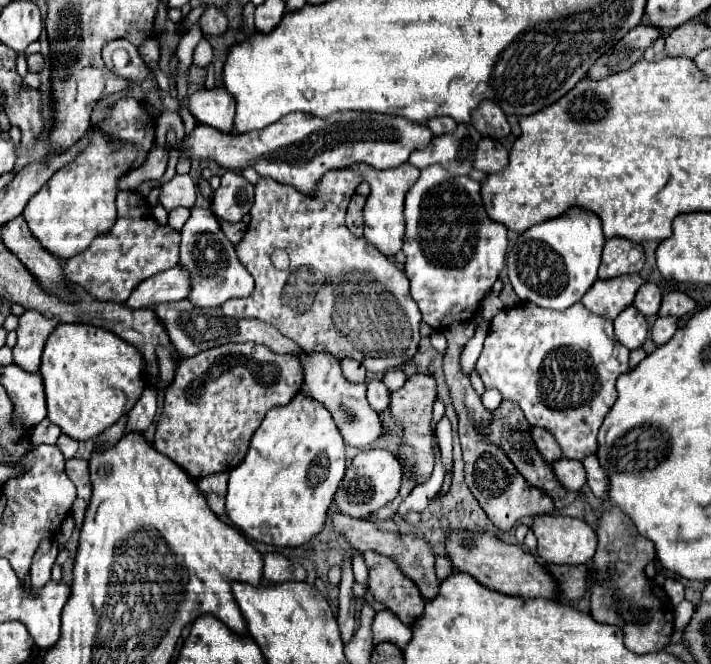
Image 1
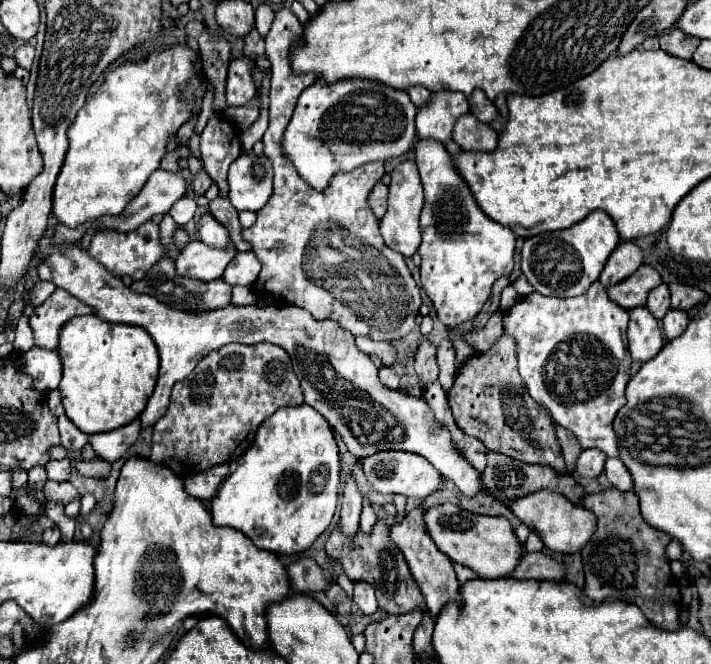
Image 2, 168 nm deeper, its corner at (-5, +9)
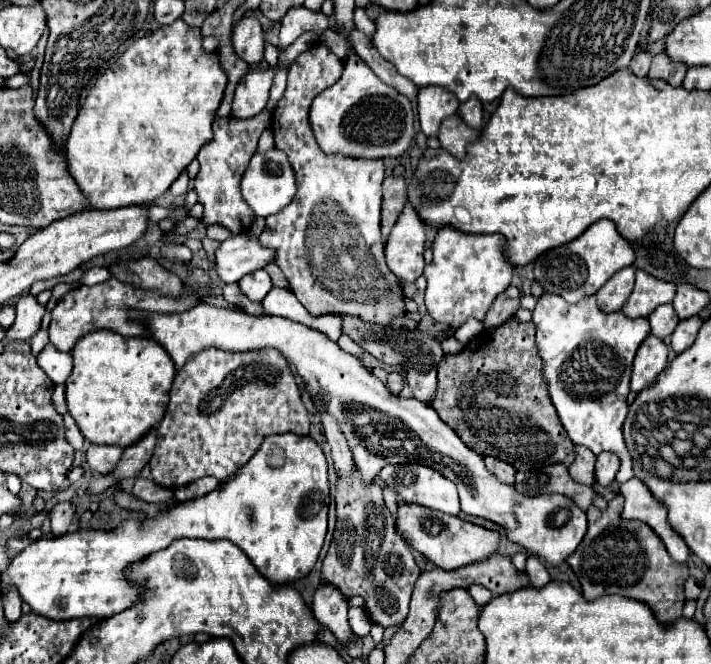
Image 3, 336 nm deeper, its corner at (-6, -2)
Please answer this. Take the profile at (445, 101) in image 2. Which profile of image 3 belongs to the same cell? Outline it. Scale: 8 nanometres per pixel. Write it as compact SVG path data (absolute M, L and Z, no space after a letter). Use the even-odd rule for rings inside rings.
M426 87L420 89L418 95L418 115L420 115L420 127L426 137L436 137L442 119L456 113L460 107L460 101L442 87Z

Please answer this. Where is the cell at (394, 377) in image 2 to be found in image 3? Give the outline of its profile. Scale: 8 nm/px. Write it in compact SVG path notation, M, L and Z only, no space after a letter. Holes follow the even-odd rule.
M390 373L388 375L388 381L386 381L386 387L394 393L394 395L400 395L400 391L402 391L402 387L404 387L404 379L402 379L402 375L400 373Z

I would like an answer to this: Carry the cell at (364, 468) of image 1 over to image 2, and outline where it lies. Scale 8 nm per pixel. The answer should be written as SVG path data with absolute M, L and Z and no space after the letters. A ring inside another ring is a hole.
M397 450L377 452L377 454L361 460L361 464L363 464L369 484L381 494L403 494L403 496L413 496L413 498L427 498L433 492L443 490L441 472L423 456L417 456L411 452L409 454L397 452Z

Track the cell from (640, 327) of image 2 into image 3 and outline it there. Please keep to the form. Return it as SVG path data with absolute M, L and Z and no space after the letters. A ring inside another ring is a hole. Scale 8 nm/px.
M648 335L642 341L642 347L636 351L630 389L634 393L638 393L646 385L654 383L654 379L666 367L666 363L668 363L668 347L666 347L666 343L662 339L658 339L658 337L654 337L654 335Z

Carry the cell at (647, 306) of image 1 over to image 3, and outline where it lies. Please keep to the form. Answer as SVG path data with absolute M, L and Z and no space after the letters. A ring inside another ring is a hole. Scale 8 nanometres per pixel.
M662 305L648 317L648 321L650 321L650 327L652 327L652 335L666 339L666 337L672 335L672 331L676 329L680 319L678 319L672 305Z

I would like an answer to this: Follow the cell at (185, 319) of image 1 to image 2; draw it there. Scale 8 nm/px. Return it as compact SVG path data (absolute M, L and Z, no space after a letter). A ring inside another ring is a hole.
M161 258L157 264L153 264L149 274L145 274L145 280L133 282L131 288L135 292L149 294L149 296L161 300L163 304L169 304L171 308L181 308L181 310L187 310L187 312L205 312L205 310L221 308L221 306L227 306L229 298L231 298L231 286L223 278L211 280L211 282L189 280L189 278L179 276L175 272L175 264L173 264L171 258Z

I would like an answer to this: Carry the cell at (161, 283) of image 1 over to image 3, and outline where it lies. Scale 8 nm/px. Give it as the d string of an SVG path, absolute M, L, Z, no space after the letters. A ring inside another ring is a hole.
M240 233L216 249L216 273L224 283L236 283L244 275L274 261L274 251L262 247L254 235Z

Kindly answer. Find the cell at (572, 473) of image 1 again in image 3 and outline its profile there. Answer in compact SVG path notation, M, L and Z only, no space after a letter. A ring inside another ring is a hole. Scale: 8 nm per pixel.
M600 453L596 457L596 465L594 465L594 477L598 485L610 485L616 477L616 471L620 467L620 461L614 453Z

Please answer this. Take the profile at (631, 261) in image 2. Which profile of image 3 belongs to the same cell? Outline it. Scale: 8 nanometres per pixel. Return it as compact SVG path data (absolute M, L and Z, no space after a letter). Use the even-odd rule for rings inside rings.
M630 265L622 271L618 271L618 275L614 275L614 279L608 279L606 287L602 287L602 291L596 293L598 307L608 313L620 311L632 293L634 275L636 275L636 267Z

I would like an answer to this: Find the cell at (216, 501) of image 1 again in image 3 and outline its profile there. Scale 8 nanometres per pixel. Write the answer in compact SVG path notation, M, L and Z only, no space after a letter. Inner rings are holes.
M202 477L202 479L198 479L198 481L194 481L194 483L186 485L186 487L176 489L176 491L174 491L174 497L176 497L180 503L184 503L184 501L188 501L188 499L196 499L196 497L202 497L202 495L214 491L218 485L220 485L218 479L214 479L214 477Z

